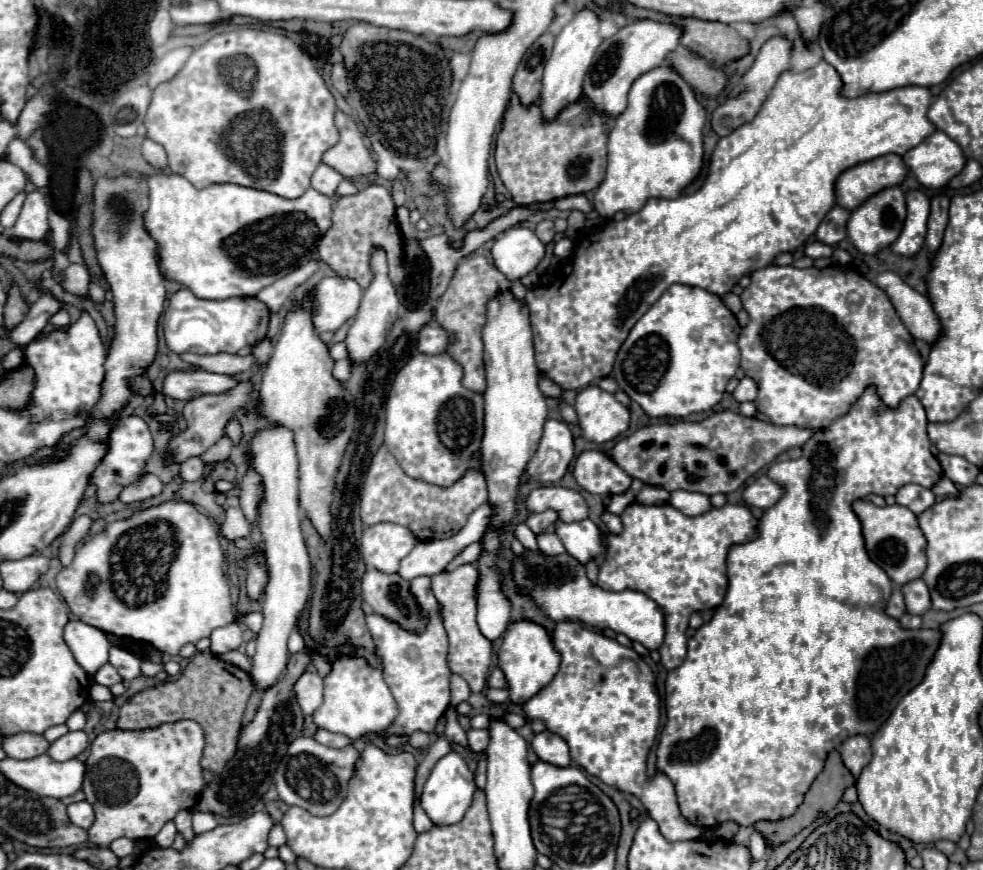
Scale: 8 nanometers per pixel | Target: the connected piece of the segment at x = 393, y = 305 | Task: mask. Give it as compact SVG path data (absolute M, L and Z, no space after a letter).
M380 247L372 249L370 271L372 271L372 281L364 291L360 311L358 311L358 315L354 319L354 325L350 327L348 337L346 337L346 347L348 347L352 363L368 361L382 347L384 339L388 337L394 321L398 319L398 315L402 311L402 305L400 305L398 295L396 295L396 285L388 277L388 261L386 261L386 251L384 249L380 249Z

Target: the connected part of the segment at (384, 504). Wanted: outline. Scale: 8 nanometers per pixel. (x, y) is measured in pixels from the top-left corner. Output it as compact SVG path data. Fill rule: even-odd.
M382 445L374 455L366 481L364 493L360 503L360 517L366 525L376 525L382 521L398 523L414 531L420 541L430 539L446 539L460 531L468 519L468 515L488 499L486 479L480 471L468 471L458 483L452 487L438 487L424 481L416 481L408 477L392 453Z

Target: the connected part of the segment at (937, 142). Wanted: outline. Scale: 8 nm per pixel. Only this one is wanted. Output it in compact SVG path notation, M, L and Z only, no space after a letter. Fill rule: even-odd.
M934 131L928 139L906 151L902 161L926 189L942 189L966 163L960 145L942 131Z

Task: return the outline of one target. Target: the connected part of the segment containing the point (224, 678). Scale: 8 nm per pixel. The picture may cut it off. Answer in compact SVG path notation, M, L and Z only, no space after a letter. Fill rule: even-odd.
M200 651L190 659L188 667L178 679L148 687L130 697L118 711L116 729L142 731L148 727L160 727L164 723L174 723L178 719L194 719L206 733L202 769L220 773L224 765L232 759L232 755L236 755L242 715L252 695L252 689L254 685L246 671L224 663L210 651ZM230 671L234 671L234 675Z

